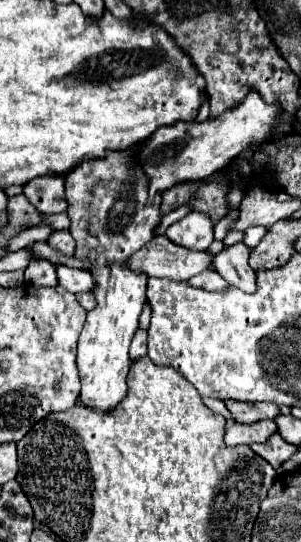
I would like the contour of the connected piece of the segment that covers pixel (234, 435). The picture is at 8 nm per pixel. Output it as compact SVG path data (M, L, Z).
M260 420L254 424L232 424L226 430L226 446L260 444L266 442L274 432L276 432L274 420Z

